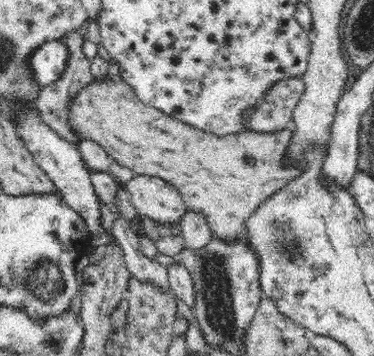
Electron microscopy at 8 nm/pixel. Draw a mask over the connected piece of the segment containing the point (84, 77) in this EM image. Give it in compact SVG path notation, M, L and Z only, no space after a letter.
M80 29L70 30L66 32L62 38L59 39L66 45L66 50L69 52L69 60L66 61L66 68L62 72L60 78L50 84L41 88L34 105L39 110L41 117L45 123L56 132L61 135L62 138L69 140L70 142L78 143L80 140L70 129L68 125L68 106L70 106L70 98L74 98L78 94L78 90L82 90L82 86L90 84L93 78L104 78L108 75L108 62L97 55L91 62L86 56L84 46L86 45L85 36Z

